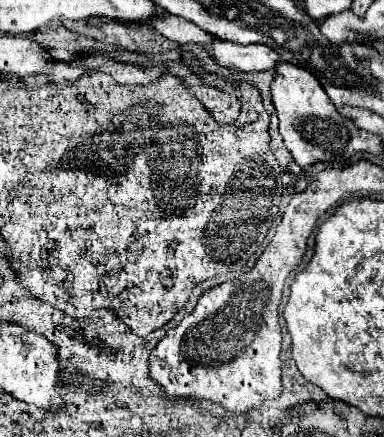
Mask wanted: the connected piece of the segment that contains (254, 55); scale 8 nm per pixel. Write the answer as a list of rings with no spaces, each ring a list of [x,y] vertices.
[[[215,41],[211,55],[223,67],[235,67],[245,73],[253,71],[275,71],[277,63],[281,61],[279,55],[265,45],[237,45],[229,41]]]

